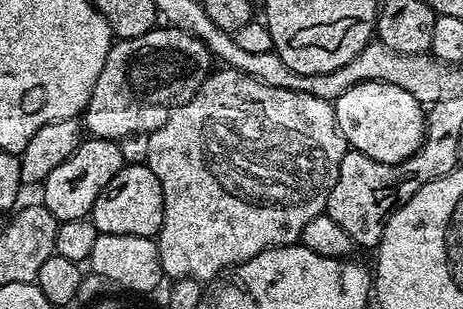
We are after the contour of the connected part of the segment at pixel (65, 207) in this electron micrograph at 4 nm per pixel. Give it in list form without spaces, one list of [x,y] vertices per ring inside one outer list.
[[[83,138],[80,146],[67,159],[60,161],[60,165],[56,165],[56,169],[52,169],[52,173],[48,173],[48,177],[41,183],[40,202],[59,223],[87,218],[96,205],[96,197],[104,193],[108,181],[120,173],[123,165],[122,148],[115,140]]]

